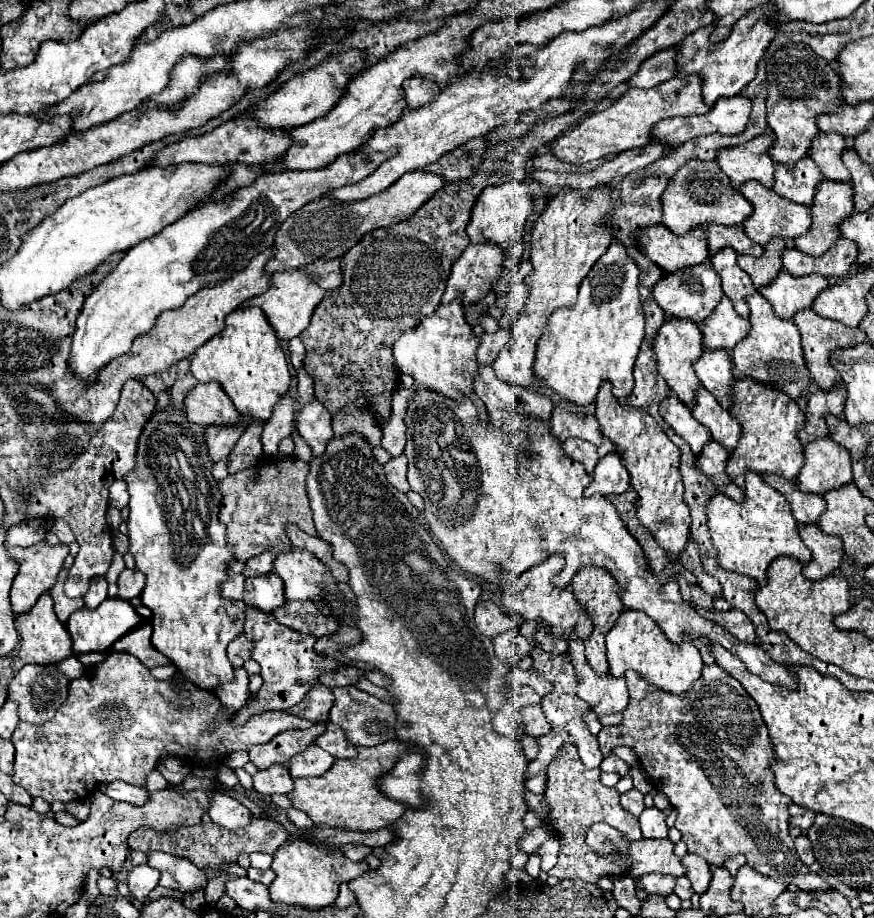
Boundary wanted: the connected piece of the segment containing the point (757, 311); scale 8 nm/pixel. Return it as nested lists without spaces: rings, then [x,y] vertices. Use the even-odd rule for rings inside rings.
[[[759,293],[745,297],[745,301],[751,309],[751,315],[749,315],[751,331],[731,351],[737,373],[749,375],[749,377],[759,379],[775,389],[781,389],[783,393],[787,393],[789,397],[793,397],[797,401],[803,395],[803,391],[811,385],[811,377],[809,377],[805,361],[803,361],[801,337],[799,337],[795,323],[791,319],[777,317],[773,307],[769,305],[769,301]]]

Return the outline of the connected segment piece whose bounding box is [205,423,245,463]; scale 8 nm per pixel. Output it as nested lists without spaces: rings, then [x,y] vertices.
[[[237,425],[237,427],[207,427],[205,429],[205,441],[207,441],[207,449],[209,449],[209,457],[213,463],[225,459],[229,455],[229,451],[235,447],[237,439],[241,437],[243,433],[243,425]]]

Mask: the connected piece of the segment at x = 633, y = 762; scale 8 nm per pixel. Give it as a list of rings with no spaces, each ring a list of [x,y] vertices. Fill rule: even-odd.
[[[617,747],[613,750],[613,753],[616,754],[623,761],[625,761],[625,763],[627,763],[630,767],[634,767],[639,764],[637,755],[632,749],[628,747]]]

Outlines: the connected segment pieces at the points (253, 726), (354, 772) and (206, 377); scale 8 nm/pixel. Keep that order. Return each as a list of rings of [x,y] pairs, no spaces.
[[[109,651],[105,661],[93,665],[85,677],[73,679],[69,685],[69,697],[59,707],[55,717],[43,725],[27,725],[19,723],[11,741],[15,745],[15,765],[13,765],[13,781],[27,789],[27,793],[35,799],[41,797],[49,803],[53,801],[73,801],[73,799],[89,799],[89,795],[101,785],[111,783],[115,779],[123,779],[133,785],[145,785],[147,775],[155,769],[159,757],[175,755],[183,759],[187,765],[209,765],[219,755],[227,757],[233,751],[247,751],[251,745],[263,745],[271,741],[275,735],[289,729],[307,729],[313,723],[291,715],[287,711],[267,711],[249,719],[249,723],[241,729],[233,727],[231,721],[235,715],[229,715],[213,733],[207,733],[211,721],[217,719],[221,709],[219,699],[211,691],[197,689],[183,675],[175,673],[169,681],[157,681],[145,665],[139,665],[135,657],[127,653]]]
[[[399,739],[385,741],[375,747],[359,747],[355,759],[337,759],[325,775],[315,777],[315,779],[313,777],[311,779],[295,779],[295,789],[291,791],[289,799],[293,801],[293,807],[305,811],[313,819],[315,825],[329,825],[329,827],[339,827],[339,829],[359,829],[359,831],[383,829],[383,827],[395,823],[405,813],[407,807],[399,801],[389,799],[387,795],[383,795],[377,787],[377,781],[379,781],[379,777],[389,773],[391,767],[395,767],[395,763],[399,761],[399,755],[403,755],[407,749],[409,749],[409,743],[399,741]]]
[[[257,307],[237,309],[227,315],[225,329],[193,353],[191,373],[199,383],[219,383],[241,415],[261,421],[271,417],[273,407],[279,403],[291,381],[287,359],[275,331],[271,331],[271,325],[267,325],[267,319]]]

